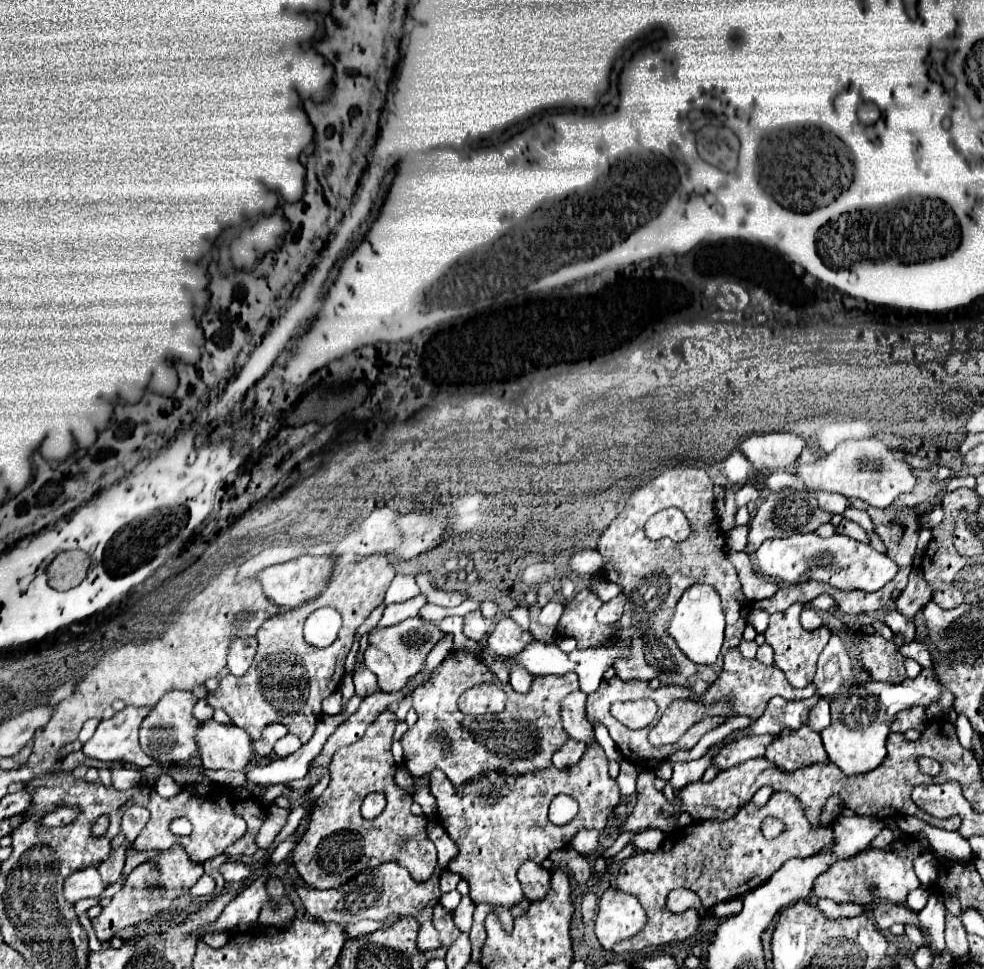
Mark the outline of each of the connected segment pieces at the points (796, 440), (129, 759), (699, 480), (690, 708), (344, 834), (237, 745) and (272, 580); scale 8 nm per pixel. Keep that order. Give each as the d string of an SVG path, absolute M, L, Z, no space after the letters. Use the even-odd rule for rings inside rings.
M772 432L772 434L754 434L750 438L746 438L740 446L742 448L754 448L754 458L748 458L752 462L752 466L756 470L762 468L782 468L792 464L802 448L804 448L804 440L796 434L790 432Z
M124 708L110 720L102 720L96 734L82 746L88 758L102 762L126 762L134 766L158 766L154 758L148 758L140 750L138 728L148 716L148 708Z
M670 468L650 484L632 492L626 508L612 520L598 542L598 550L604 556L602 572L610 582L622 584L626 594L624 616L616 622L616 640L632 640L632 656L628 660L618 660L614 664L616 676L624 682L630 680L660 680L662 686L684 686L696 696L702 696L712 682L720 676L722 656L728 650L736 650L742 642L742 632L746 628L746 618L750 612L750 602L742 594L742 586L736 568L730 564L724 552L724 536L714 516L714 484L708 474L700 468ZM676 506L680 508L692 526L690 536L684 542L674 540L648 540L644 526L656 512ZM692 584L710 584L722 598L722 608L726 614L726 638L722 646L720 660L712 666L694 664L688 660L674 640L666 634L668 622L672 620L676 600Z
M692 700L672 702L666 708L666 712L662 714L660 722L650 730L648 740L654 746L674 744L680 738L680 734L684 734L692 724L702 720L706 714L724 714L724 710L726 708L722 708L722 704L704 706L704 704L692 702Z
M384 710L366 730L366 734L348 746L342 746L334 752L330 762L330 784L324 794L314 802L310 810L310 826L304 838L292 850L292 862L306 884L312 888L338 888L358 872L366 868L380 866L398 856L398 862L406 866L414 882L426 882L436 866L436 846L426 834L428 818L414 816L410 812L412 796L398 788L394 782L396 762L392 758L392 734L396 728L396 716L390 710ZM370 792L386 794L386 808L380 816L366 820L360 818L362 800ZM408 838L404 848L396 846L396 840Z
M208 720L196 732L202 764L208 770L246 772L254 760L254 748L248 732L234 724Z
M300 556L296 560L284 562L284 564L276 564L270 566L262 572L256 574L256 578L262 582L264 586L264 594L278 606L284 606L288 610L316 598L318 594L322 594L326 580L330 578L330 568L334 566L334 562L330 558L322 558L322 556Z

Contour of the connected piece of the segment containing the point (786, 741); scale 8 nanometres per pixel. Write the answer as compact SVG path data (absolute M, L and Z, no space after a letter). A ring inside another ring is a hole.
M802 726L788 736L778 736L764 754L780 770L798 770L812 762L826 762L826 750L822 738L810 726Z

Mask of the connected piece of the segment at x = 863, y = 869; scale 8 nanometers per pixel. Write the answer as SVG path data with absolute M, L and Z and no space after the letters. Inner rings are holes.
M902 836L902 838L894 840L888 848L894 848L894 850L870 848L866 854L861 852L851 859L835 862L816 879L814 888L812 888L812 894L816 898L830 898L834 902L870 904L872 896L870 896L868 888L872 884L876 884L878 886L878 898L882 902L892 902L892 904L906 902L908 892L920 886L920 880L918 880L918 876L914 874L914 868L912 868L912 858L916 854L920 854L920 844L912 836ZM828 874L834 874L834 876L828 876Z

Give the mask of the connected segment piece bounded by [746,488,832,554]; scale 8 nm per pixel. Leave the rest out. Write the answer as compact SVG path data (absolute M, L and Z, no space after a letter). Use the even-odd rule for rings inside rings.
M780 490L780 492L772 492L768 498L764 498L760 502L760 508L756 512L756 516L750 522L750 532L748 532L748 544L746 544L746 554L754 554L758 550L758 546L766 540L766 538L786 538L790 534L804 534L804 532L814 532L818 526L830 522L832 514L822 510L818 506L818 502L814 500L812 492L808 496L806 490ZM780 504L794 504L794 506L780 506Z

